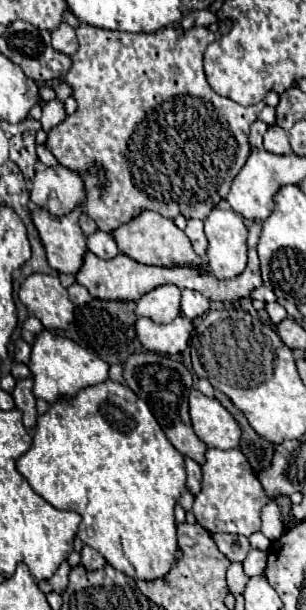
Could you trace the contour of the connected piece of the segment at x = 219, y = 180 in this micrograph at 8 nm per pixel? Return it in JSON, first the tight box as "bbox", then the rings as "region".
{"bbox":[46,20,278,231],"region":[[[225,20],[219,22],[219,29],[216,32],[208,31],[206,27],[192,27],[192,29],[180,29],[180,27],[166,27],[162,29],[162,33],[122,33],[122,31],[108,31],[108,29],[100,29],[100,27],[92,27],[86,23],[80,23],[76,29],[76,37],[78,37],[78,51],[72,55],[72,67],[66,73],[66,77],[62,79],[64,83],[68,83],[72,87],[72,97],[78,103],[78,109],[74,115],[66,117],[60,125],[56,125],[54,129],[48,131],[48,139],[46,139],[46,147],[50,149],[50,153],[58,159],[58,163],[84,173],[88,169],[88,165],[92,163],[102,163],[108,175],[108,187],[104,191],[98,189],[98,181],[96,177],[88,175],[86,177],[86,191],[88,191],[88,201],[86,201],[86,213],[96,221],[100,231],[114,231],[124,223],[130,223],[134,217],[138,217],[142,211],[152,209],[168,219],[174,219],[176,215],[184,215],[186,219],[190,217],[198,217],[198,219],[206,219],[208,213],[216,207],[216,203],[220,199],[226,197],[234,177],[238,175],[238,171],[242,169],[242,165],[246,163],[248,155],[250,155],[250,143],[248,143],[248,133],[250,133],[250,125],[258,119],[258,113],[262,111],[264,105],[278,105],[278,95],[274,91],[270,91],[258,105],[250,105],[250,107],[240,107],[238,103],[234,103],[232,99],[226,99],[218,93],[212,91],[212,87],[206,81],[204,69],[202,69],[202,57],[204,51],[208,47],[208,43],[218,40],[227,34],[231,27],[231,21]]]}

